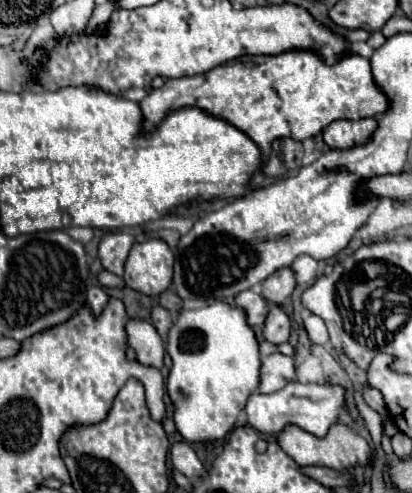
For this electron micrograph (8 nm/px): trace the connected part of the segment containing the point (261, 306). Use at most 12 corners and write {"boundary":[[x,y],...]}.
{"boundary":[[254,290],[236,296],[244,308],[250,326],[262,326],[268,302]]}

